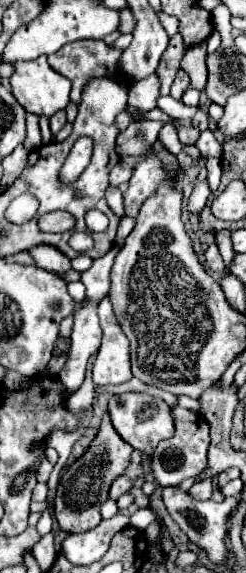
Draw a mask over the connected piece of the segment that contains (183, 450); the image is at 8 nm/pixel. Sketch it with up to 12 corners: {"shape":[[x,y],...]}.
{"shape":[[175,407],[175,433],[151,455],[155,481],[179,485],[207,465],[209,425]]}

